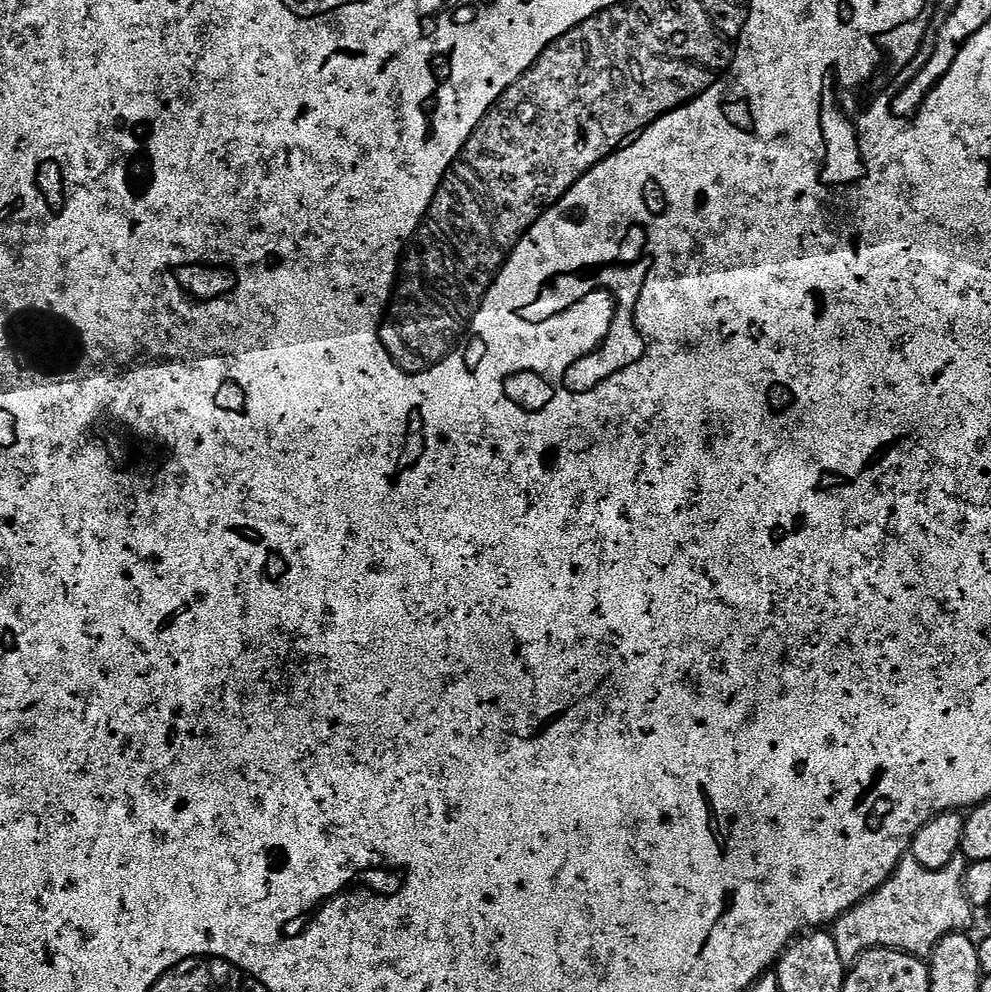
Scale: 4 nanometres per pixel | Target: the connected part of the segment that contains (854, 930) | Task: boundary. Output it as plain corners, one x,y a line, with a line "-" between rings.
960,854
945,868
938,870
930,870
911,858
901,860
892,877
878,891
871,892
862,903
855,904
831,925
830,931
838,946
838,958
842,958
844,965
851,966
863,952
872,948
895,948
896,951
907,952
910,956
931,957
942,938
952,935
953,932
964,932
972,924
974,909
964,893
965,867
965,857

